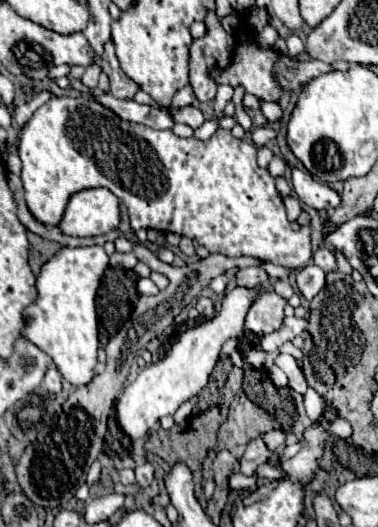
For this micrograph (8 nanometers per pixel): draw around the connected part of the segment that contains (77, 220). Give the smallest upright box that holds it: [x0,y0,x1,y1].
[59,188,119,236]

